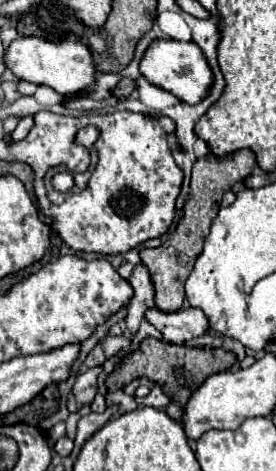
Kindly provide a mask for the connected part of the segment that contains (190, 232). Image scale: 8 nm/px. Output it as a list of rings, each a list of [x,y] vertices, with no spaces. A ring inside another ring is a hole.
[[[242,149],[232,155],[224,155],[224,157],[206,155],[194,163],[192,183],[190,183],[190,189],[192,189],[190,199],[184,205],[184,217],[180,219],[178,227],[168,235],[168,239],[160,247],[140,249],[140,259],[148,267],[154,289],[156,289],[156,309],[160,309],[164,313],[174,313],[180,309],[180,305],[184,301],[184,283],[186,283],[188,275],[192,273],[198,255],[202,253],[204,237],[208,235],[212,219],[216,217],[216,213],[220,209],[222,195],[234,183],[248,177],[254,167],[256,167],[256,155],[250,149]]]

